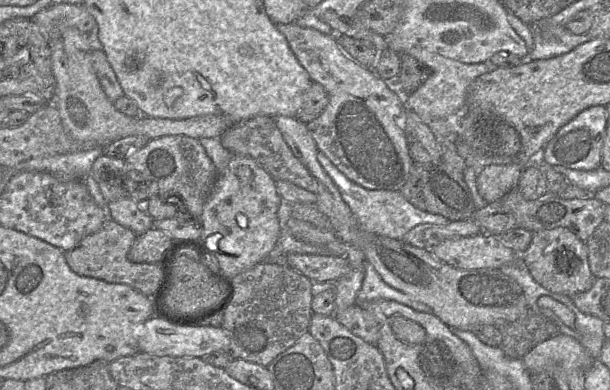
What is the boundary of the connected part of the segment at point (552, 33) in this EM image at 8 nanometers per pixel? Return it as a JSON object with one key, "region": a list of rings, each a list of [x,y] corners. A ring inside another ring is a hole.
{"region":[[[541,21],[531,27],[533,28],[534,45],[528,54],[528,60],[557,57],[592,39],[589,33],[576,35],[565,27],[550,27],[547,21]]]}

